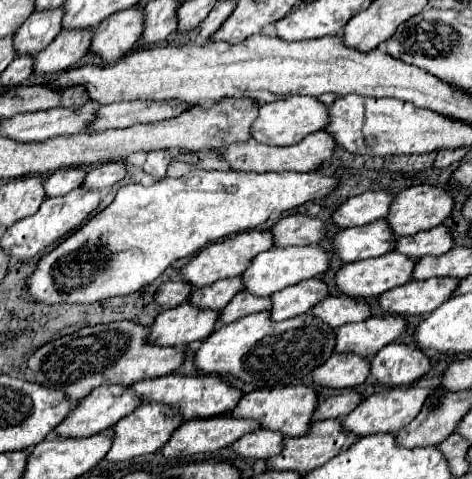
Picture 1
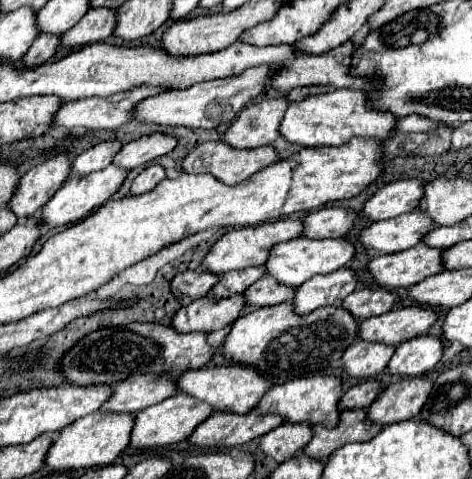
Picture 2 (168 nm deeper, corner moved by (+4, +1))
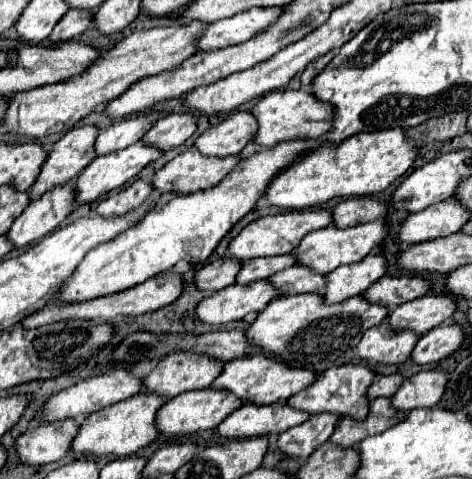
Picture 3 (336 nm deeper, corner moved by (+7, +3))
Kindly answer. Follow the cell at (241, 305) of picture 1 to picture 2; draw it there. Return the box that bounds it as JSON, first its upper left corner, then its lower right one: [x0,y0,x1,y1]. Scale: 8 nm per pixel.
[244,274,296,308]

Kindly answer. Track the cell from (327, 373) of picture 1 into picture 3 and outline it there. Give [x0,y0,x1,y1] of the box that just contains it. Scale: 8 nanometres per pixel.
[357,324,417,364]

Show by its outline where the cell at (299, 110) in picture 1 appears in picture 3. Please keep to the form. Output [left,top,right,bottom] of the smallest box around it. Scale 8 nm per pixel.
[195,110,257,156]

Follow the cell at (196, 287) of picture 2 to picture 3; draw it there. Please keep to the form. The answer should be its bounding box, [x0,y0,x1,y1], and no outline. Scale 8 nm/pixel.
[193,256,241,292]

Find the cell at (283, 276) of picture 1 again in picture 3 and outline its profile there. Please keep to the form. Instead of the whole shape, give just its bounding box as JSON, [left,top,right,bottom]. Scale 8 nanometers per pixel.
[293,218,387,274]

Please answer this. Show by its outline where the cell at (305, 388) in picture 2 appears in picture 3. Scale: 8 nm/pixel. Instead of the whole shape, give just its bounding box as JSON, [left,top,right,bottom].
[287,366,373,420]

